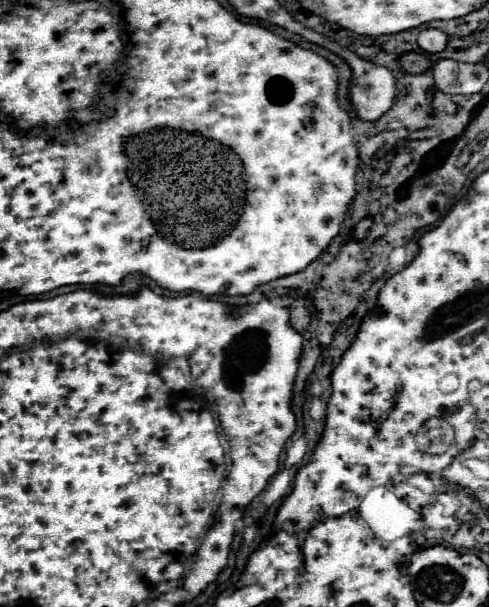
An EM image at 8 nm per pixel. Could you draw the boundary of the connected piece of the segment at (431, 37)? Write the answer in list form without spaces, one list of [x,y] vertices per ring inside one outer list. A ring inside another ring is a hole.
[[[425,28],[419,32],[419,38],[417,38],[419,46],[423,52],[427,54],[435,54],[435,52],[441,52],[441,48],[445,48],[447,44],[447,36],[441,32],[441,30],[435,30],[435,28]]]

